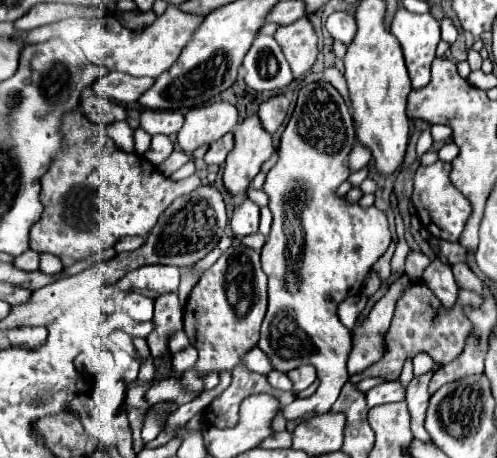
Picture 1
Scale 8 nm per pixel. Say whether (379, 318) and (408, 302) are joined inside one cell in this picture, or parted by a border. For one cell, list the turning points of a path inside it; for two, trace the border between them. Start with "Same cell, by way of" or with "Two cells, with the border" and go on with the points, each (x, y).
Two cells, with the border (350, 374), (361, 372), (382, 358), (385, 352), (385, 335), (392, 321), (396, 302), (402, 296), (404, 288), (412, 286), (415, 281)

